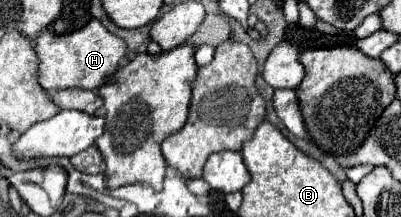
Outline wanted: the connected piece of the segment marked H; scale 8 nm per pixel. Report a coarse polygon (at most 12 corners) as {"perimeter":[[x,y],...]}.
{"perimeter":[[92,19],[34,39],[40,85],[98,89],[128,51]]}

